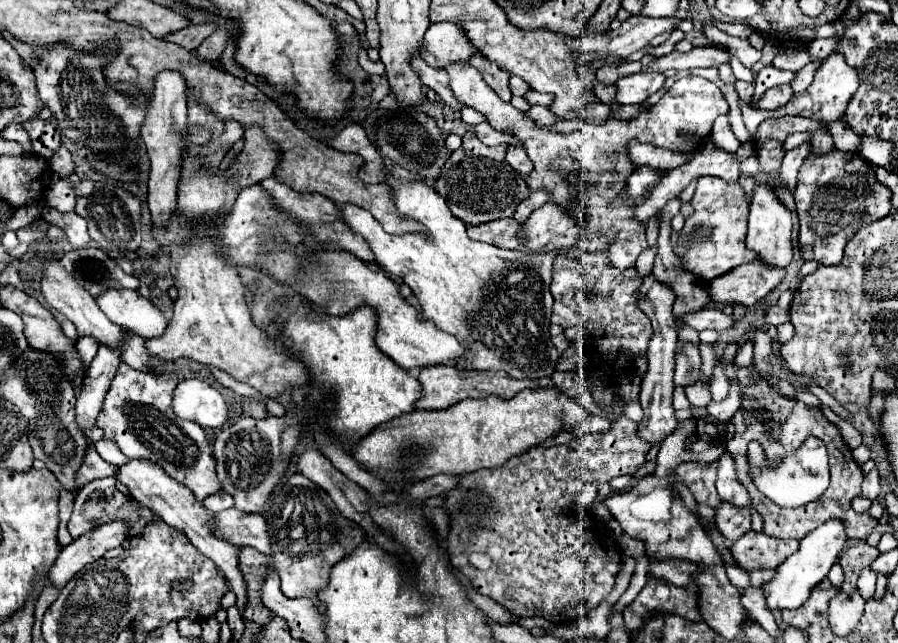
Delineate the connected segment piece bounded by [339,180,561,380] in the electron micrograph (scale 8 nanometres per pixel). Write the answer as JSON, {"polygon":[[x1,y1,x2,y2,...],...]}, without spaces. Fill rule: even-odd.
{"polygon":[[397,180,393,184,393,192,397,210,427,226,431,238,423,238,421,234,387,234,367,210,353,204,341,206,339,210,351,230,361,234,369,242,379,268,389,274,401,276,403,282,413,288,413,294,421,306,421,318,427,318,427,322,433,322,437,328,453,334,459,340,465,350,463,358,455,362,459,374,469,374,473,370,503,370,515,380,549,378,561,358,561,352,553,346,549,336,549,318,553,304,549,286,551,266,557,254,523,254,521,250,503,250,491,244,471,240,465,232,465,224,449,212,447,202,443,202,443,198,423,182]]}

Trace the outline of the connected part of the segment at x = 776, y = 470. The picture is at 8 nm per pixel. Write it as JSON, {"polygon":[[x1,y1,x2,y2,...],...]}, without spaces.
{"polygon":[[807,438,805,444,795,450,793,454,785,456,779,460,775,466,769,466,769,458,765,454,762,446,757,441,748,444,747,464,749,464,749,474,755,486,777,506,783,508,797,508,805,506,813,500,817,500,829,486,829,466,827,466,827,448,819,438]]}

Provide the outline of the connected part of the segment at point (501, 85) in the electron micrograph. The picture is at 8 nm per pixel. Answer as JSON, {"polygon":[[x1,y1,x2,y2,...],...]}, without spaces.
{"polygon":[[479,52,471,58,471,66,481,72,485,82,499,94,499,98,503,102,511,102,511,90,509,90,509,78,511,78,511,74,509,72,501,70,499,66,493,66,493,62,483,58]]}

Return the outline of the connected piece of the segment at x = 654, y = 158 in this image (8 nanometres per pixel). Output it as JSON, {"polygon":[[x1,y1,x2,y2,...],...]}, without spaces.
{"polygon":[[635,140,627,148,627,154,635,166,655,166,663,170,675,170,693,160,693,154,675,154,671,150,663,150,651,144,641,144]]}

